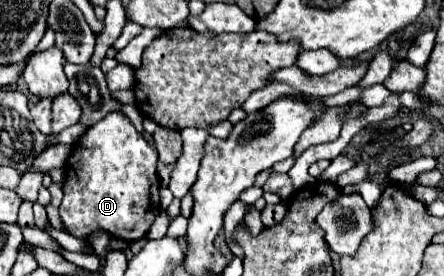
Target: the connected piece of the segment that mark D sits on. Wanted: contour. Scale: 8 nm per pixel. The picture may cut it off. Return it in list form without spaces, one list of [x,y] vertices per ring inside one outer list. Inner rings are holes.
[[[111,112],[95,126],[87,128],[87,132],[73,144],[71,154],[65,162],[65,184],[63,184],[63,202],[59,206],[59,216],[67,234],[83,240],[89,244],[87,252],[91,254],[89,236],[97,230],[109,232],[113,238],[135,242],[143,238],[157,214],[161,212],[159,206],[159,176],[157,176],[157,154],[149,146],[149,142],[135,130],[127,116],[121,112]]]

